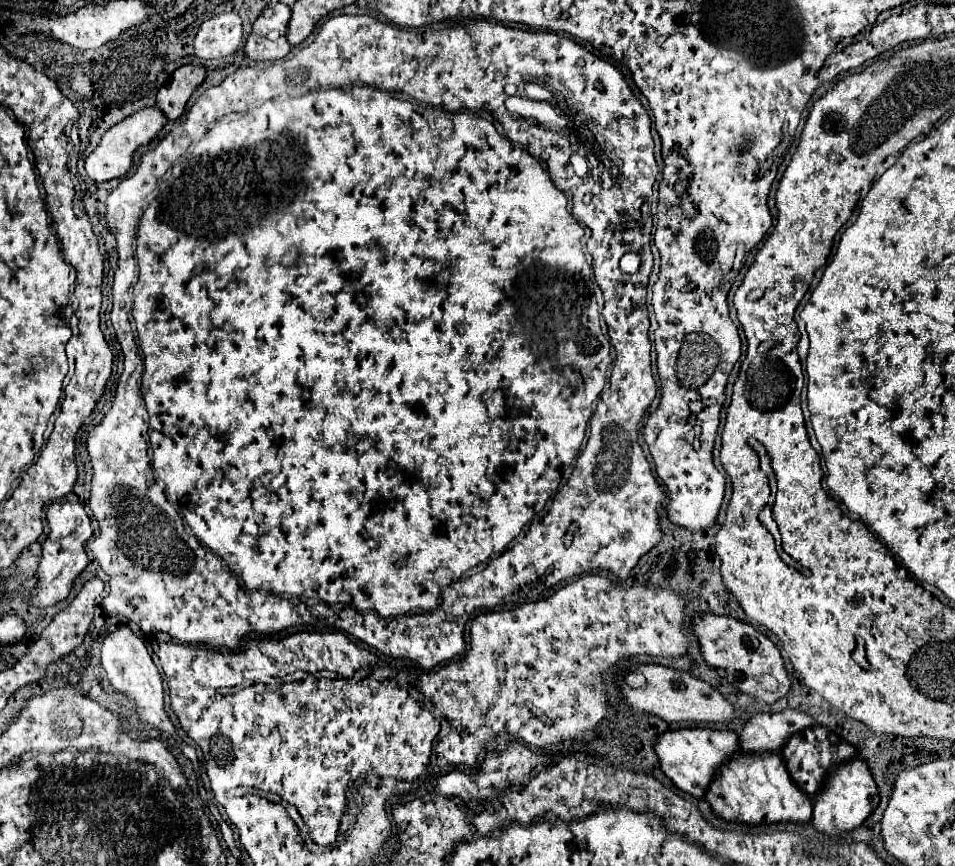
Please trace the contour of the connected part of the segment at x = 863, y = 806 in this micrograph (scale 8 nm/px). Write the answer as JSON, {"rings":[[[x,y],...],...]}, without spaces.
{"rings":[[[853,760],[843,766],[839,766],[825,782],[821,792],[815,796],[813,804],[813,828],[825,836],[843,836],[849,834],[851,830],[859,828],[869,814],[877,808],[879,804],[879,792],[875,786],[875,780],[863,760]]]}

